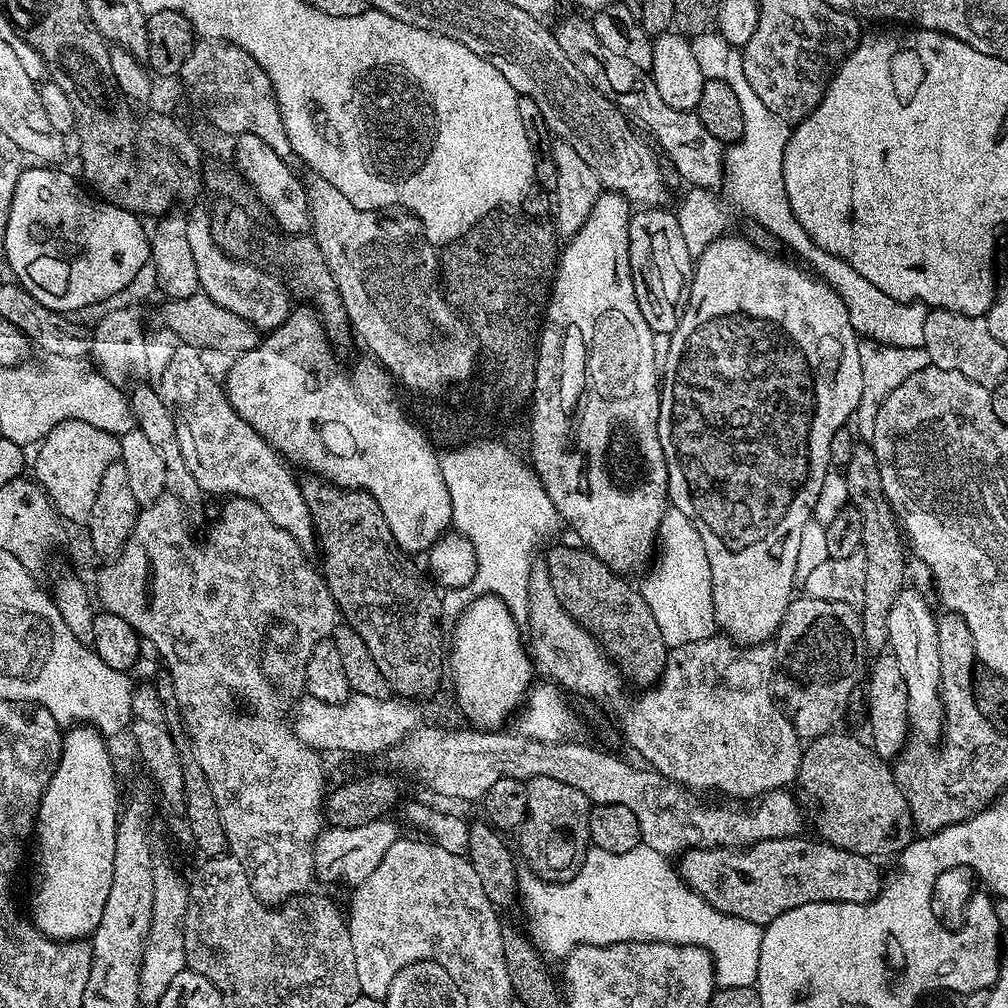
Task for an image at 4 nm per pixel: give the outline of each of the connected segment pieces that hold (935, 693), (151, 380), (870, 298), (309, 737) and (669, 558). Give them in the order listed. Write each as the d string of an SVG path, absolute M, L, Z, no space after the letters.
M910 586L894 598L888 614L887 634L891 655L897 660L899 672L908 690L907 716L911 731L924 742L939 741L943 735L944 707L941 706L941 662L938 653L937 615L925 598Z
M165 326L158 328L157 332L149 331L144 341L142 366L144 362L148 371L146 384L166 402L178 430L178 446L182 446L186 466L190 466L201 493L225 492L225 497L254 502L266 510L266 518L274 526L286 530L298 542L304 553L315 553L316 531L297 477L292 477L293 469L230 406L221 381L212 377L207 362L200 357L201 349L187 345Z
M731 47L729 50L723 80L728 83L730 90L734 90L734 98L738 98L738 106L742 110L742 134L739 140L727 149L724 157L729 198L749 216L749 221L761 224L775 241L782 240L792 251L797 252L801 256L799 259L838 295L850 296L850 306L870 306L878 300L886 300L886 294L882 294L882 290L878 290L874 282L866 282L866 278L862 278L862 274L858 274L858 270L854 270L850 262L822 250L822 246L815 244L810 234L802 230L802 222L794 218L790 202L786 198L782 174L782 158L790 128L783 120L770 114L762 98L754 94L750 81L746 78L744 53L739 47Z
M310 695L296 701L294 713L296 717L290 720L290 727L303 744L317 750L328 752L353 752L356 756L370 756L374 752L383 753L404 741L418 728L416 723L415 703L403 698L366 698L365 696L349 695L343 704L327 704L324 700L319 700Z
M670 506L664 513L657 537L658 555L651 565L652 570L638 587L654 614L663 641L669 649L675 650L687 642L715 635L717 627L713 612L710 562L695 523L677 508Z

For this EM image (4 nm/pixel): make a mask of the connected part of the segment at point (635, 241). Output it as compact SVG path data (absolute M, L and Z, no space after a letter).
M644 206L628 218L628 257L634 282L634 294L646 326L654 334L671 334L684 313L694 257L686 250L686 241L676 221L675 211L664 206Z

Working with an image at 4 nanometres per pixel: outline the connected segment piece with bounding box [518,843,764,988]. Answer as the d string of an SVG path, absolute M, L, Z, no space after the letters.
M640 843L634 850L626 850L626 854L610 854L610 850L589 847L578 874L560 884L549 884L548 881L532 875L531 871L521 871L518 876L518 896L522 904L524 900L528 924L536 931L535 939L545 957L563 958L579 944L693 944L705 948L712 955L712 963L716 966L716 982L720 988L750 988L758 978L758 958L762 950L764 928L712 908L710 902L688 887L669 857L652 850L644 843Z

